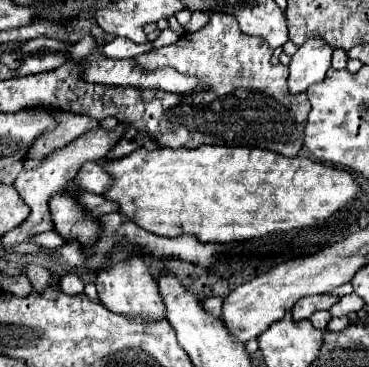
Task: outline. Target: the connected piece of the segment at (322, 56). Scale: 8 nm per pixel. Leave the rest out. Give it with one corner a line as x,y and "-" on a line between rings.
309,38
291,56
291,64
289,64
289,90
291,92
305,92
307,86
323,82
325,80
325,72
331,68
331,54
333,54
333,48
327,42
323,42
321,38

